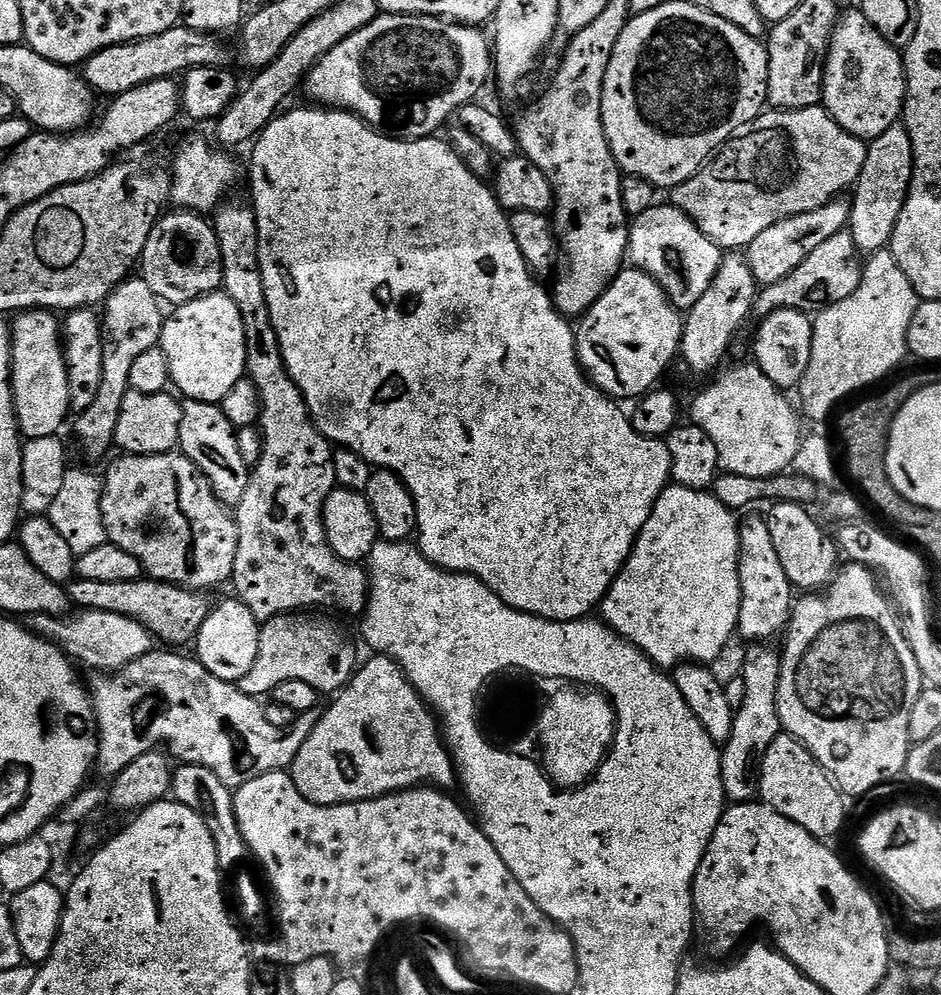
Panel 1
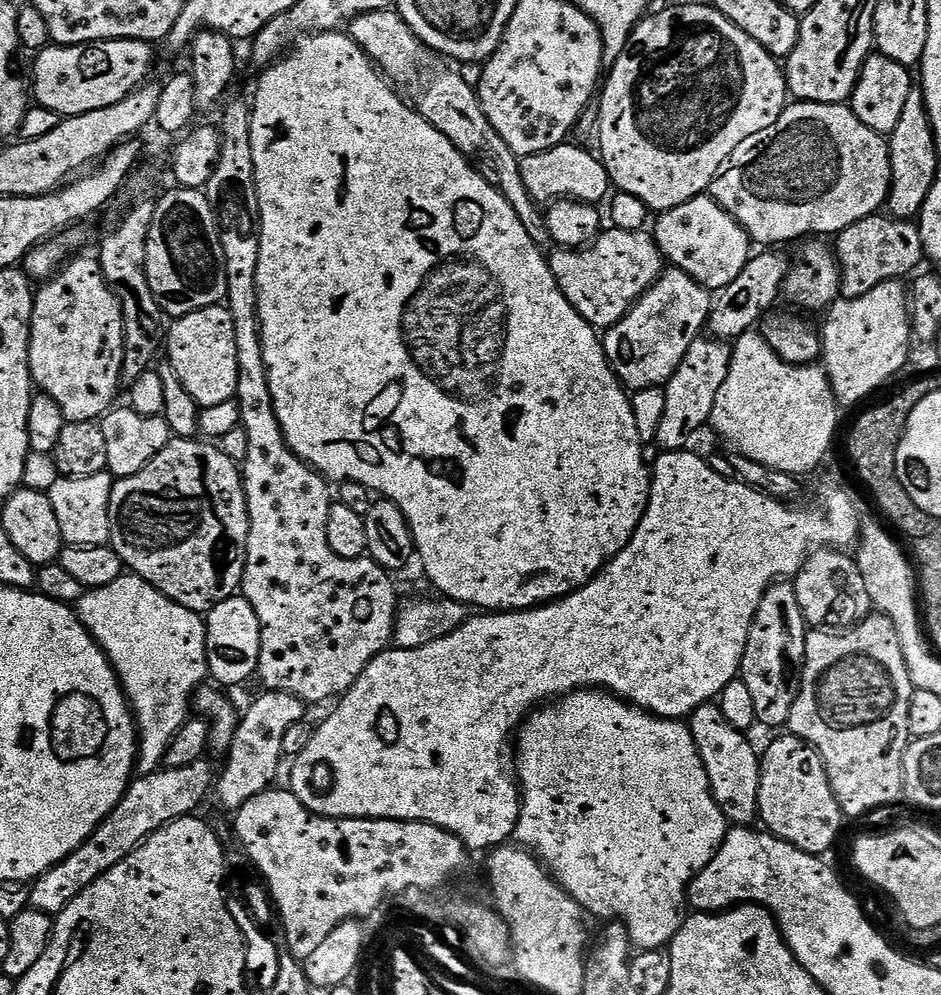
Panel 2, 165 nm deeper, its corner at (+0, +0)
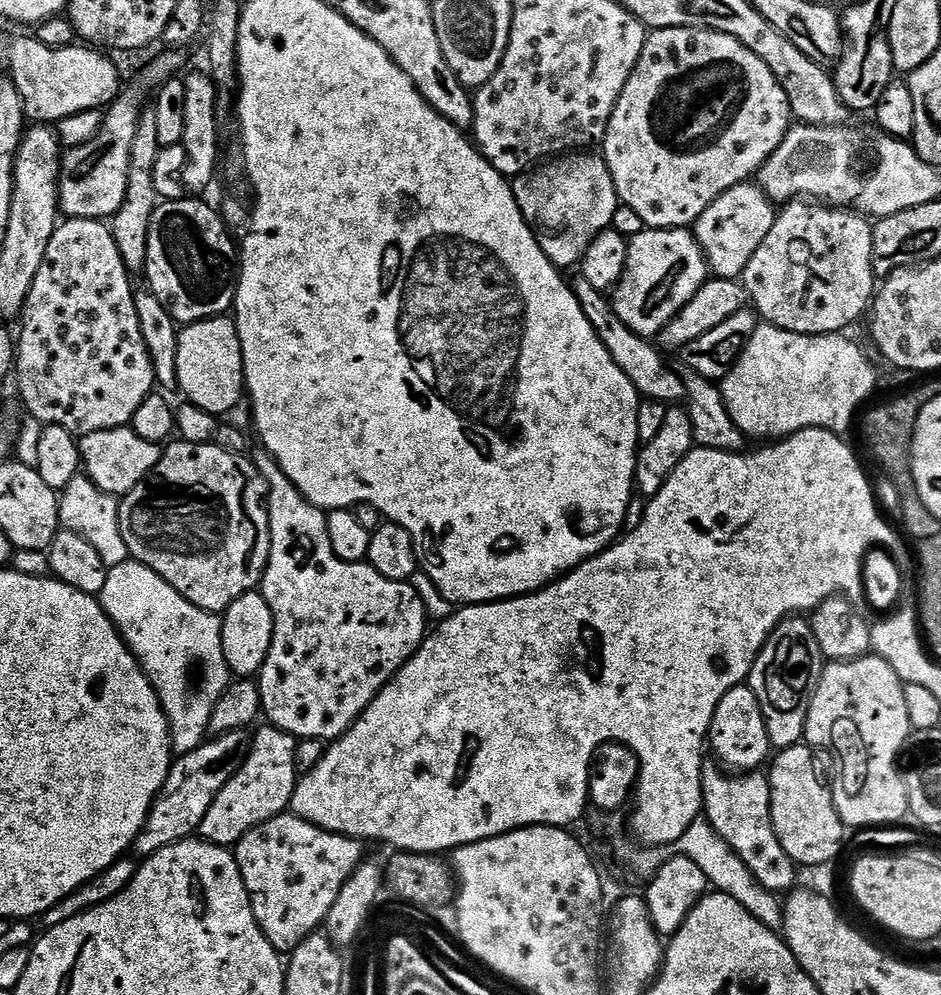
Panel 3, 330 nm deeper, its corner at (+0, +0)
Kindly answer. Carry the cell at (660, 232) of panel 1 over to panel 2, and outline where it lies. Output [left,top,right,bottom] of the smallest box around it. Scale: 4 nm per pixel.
[654,195,754,290]

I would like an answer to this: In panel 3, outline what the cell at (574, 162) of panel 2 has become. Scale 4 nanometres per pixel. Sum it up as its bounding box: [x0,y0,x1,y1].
[511,154,618,270]

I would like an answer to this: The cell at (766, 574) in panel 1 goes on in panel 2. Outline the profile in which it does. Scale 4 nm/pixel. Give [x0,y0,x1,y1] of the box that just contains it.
[738,582,809,729]

